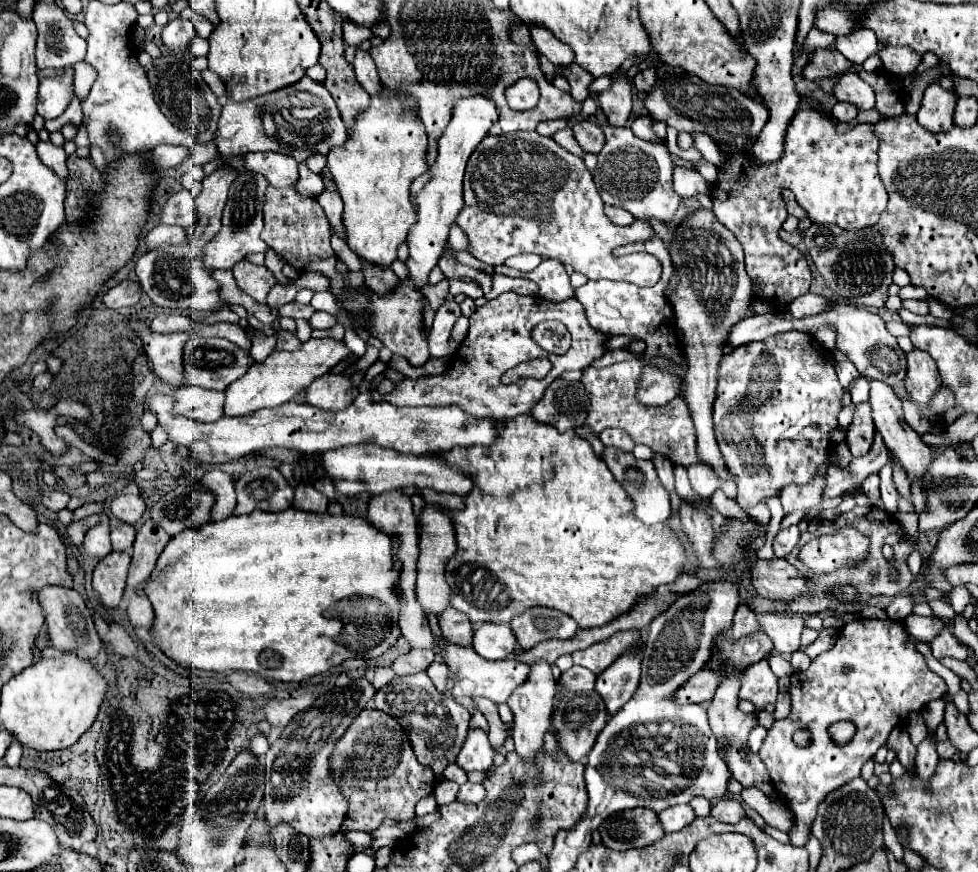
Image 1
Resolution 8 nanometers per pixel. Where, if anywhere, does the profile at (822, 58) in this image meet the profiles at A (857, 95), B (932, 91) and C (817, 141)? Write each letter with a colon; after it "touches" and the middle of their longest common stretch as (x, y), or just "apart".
A: touches (843, 72)
B: apart
C: apart

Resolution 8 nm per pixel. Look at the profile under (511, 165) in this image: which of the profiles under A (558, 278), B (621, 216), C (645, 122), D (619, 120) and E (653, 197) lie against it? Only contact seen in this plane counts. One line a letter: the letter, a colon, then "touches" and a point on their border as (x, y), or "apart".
A: touches (554, 258)
B: touches (614, 222)
C: apart
D: apart
E: touches (596, 188)

